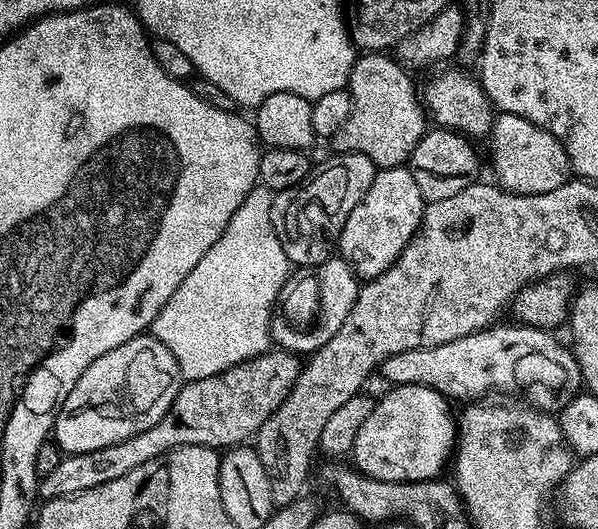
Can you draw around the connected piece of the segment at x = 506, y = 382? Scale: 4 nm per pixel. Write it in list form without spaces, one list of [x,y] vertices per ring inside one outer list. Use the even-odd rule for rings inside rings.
[[[510,323],[485,327],[480,332],[465,334],[441,346],[393,354],[381,365],[381,373],[388,385],[424,384],[455,402],[481,400],[491,391],[503,392],[499,394],[520,392],[523,395],[520,397],[532,408],[558,413],[581,388],[575,353],[548,329]]]

